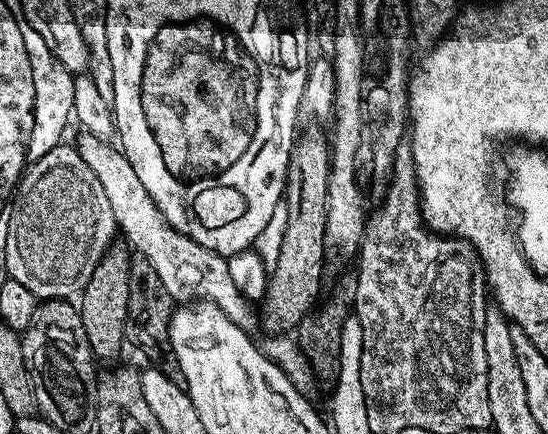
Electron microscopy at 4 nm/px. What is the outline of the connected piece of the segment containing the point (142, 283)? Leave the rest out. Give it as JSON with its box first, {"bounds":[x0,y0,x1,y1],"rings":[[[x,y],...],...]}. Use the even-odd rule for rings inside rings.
{"bounds":[126,254,182,382],"rings":[[[134,254],[130,259],[128,272],[128,316],[126,317],[126,336],[132,343],[135,342],[148,357],[151,358],[153,369],[164,372],[168,380],[182,382],[180,360],[176,360],[176,352],[172,352],[170,343],[170,321],[174,315],[176,303],[170,297],[168,288],[160,284],[160,276],[156,276],[156,268],[148,264],[142,254]]]}

